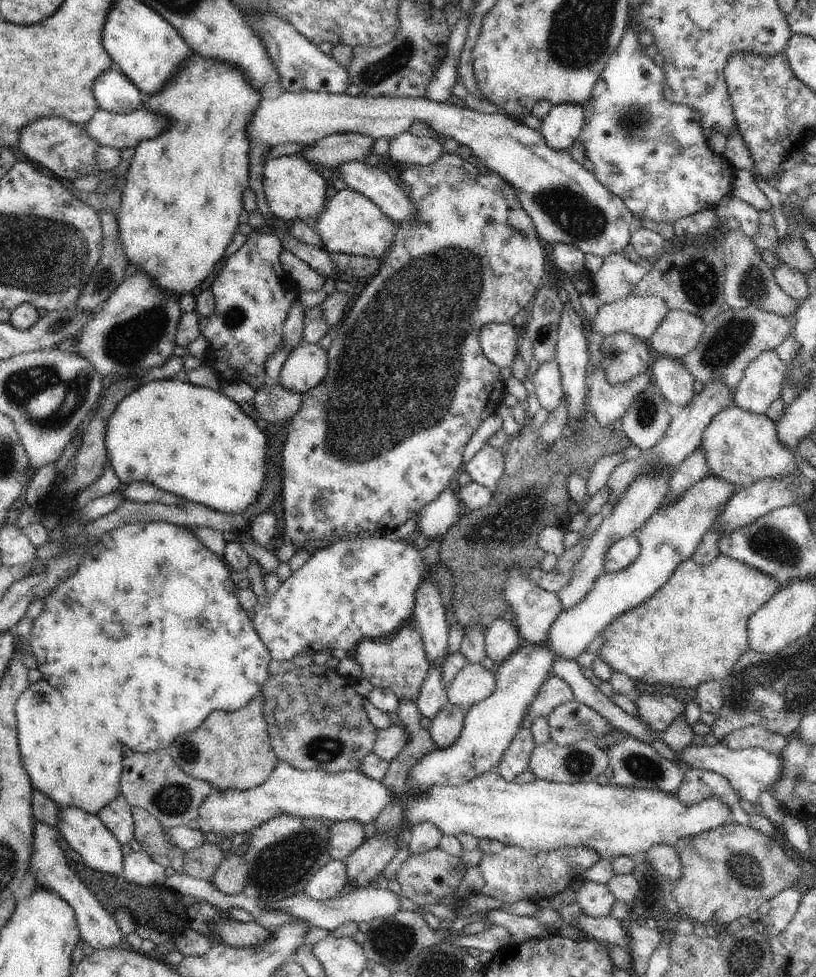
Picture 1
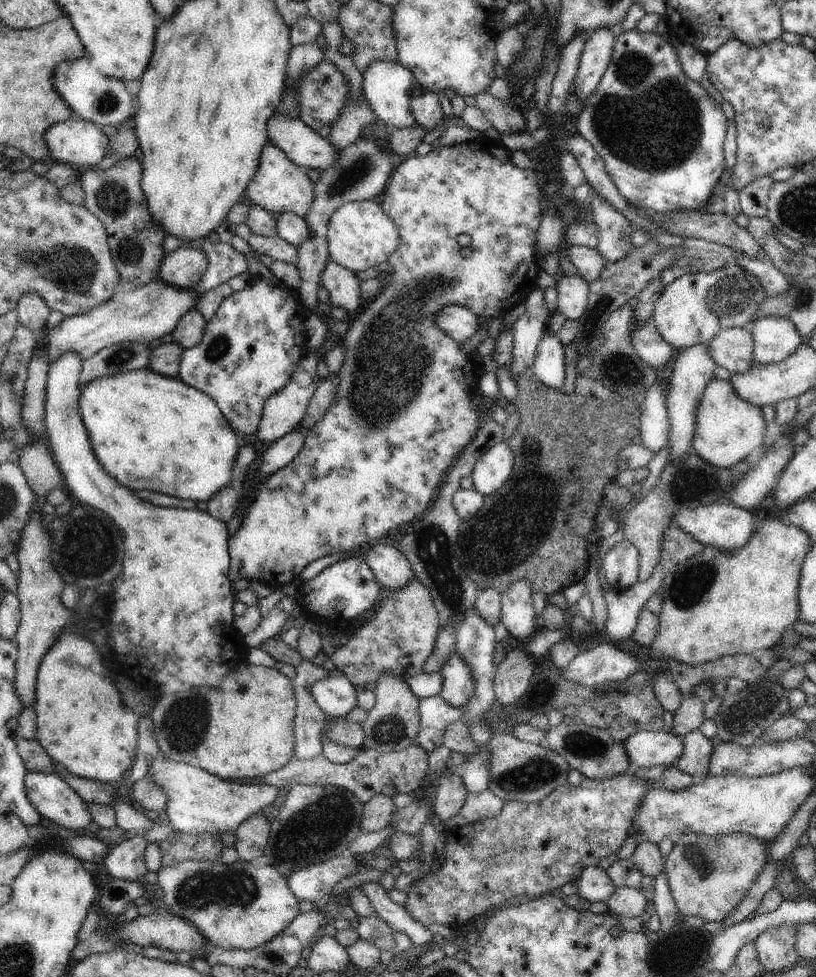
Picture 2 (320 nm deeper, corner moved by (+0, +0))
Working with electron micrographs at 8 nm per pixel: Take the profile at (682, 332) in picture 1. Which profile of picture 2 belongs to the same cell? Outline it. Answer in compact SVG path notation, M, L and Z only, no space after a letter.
M734 327L719 332L709 343L712 358L732 375L749 374L754 364L751 328Z

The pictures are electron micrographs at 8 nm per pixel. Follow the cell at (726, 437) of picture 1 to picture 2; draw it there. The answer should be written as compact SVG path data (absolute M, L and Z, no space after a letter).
M713 377L701 394L701 401L696 409L692 451L720 468L742 462L751 452L760 451L764 446L767 425L762 409L734 393L733 386L728 381Z

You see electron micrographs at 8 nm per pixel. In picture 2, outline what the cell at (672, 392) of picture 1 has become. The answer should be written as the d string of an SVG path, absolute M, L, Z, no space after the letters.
M635 314L632 315L629 322L629 335L640 358L655 369L667 363L674 354L673 346L665 341L652 318L641 323L637 321Z

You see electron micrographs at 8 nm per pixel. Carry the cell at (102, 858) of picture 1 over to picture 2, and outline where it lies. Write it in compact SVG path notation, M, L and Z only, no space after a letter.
M27 770L24 784L30 804L41 816L64 828L87 832L92 821L87 804L61 775Z

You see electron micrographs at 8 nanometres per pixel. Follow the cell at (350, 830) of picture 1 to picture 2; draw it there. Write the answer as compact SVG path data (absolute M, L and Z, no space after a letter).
M378 793L363 805L360 834L378 832L391 824L395 812L393 798L387 794Z

